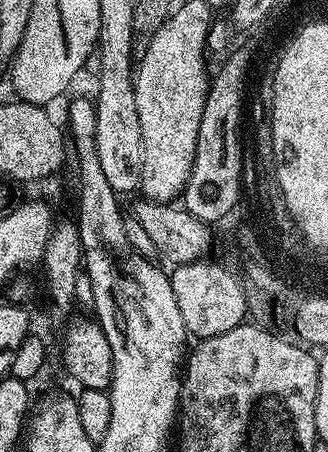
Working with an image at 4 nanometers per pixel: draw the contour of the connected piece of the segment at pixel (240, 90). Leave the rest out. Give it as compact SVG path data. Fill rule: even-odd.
M234 55L215 75L213 72L210 79L210 89L204 101L204 113L200 117L200 133L196 141L196 157L192 161L192 173L180 196L180 203L185 211L209 225L216 225L225 215L232 213L234 215L244 195L244 189L242 193L242 98L245 95L246 59L242 55Z

